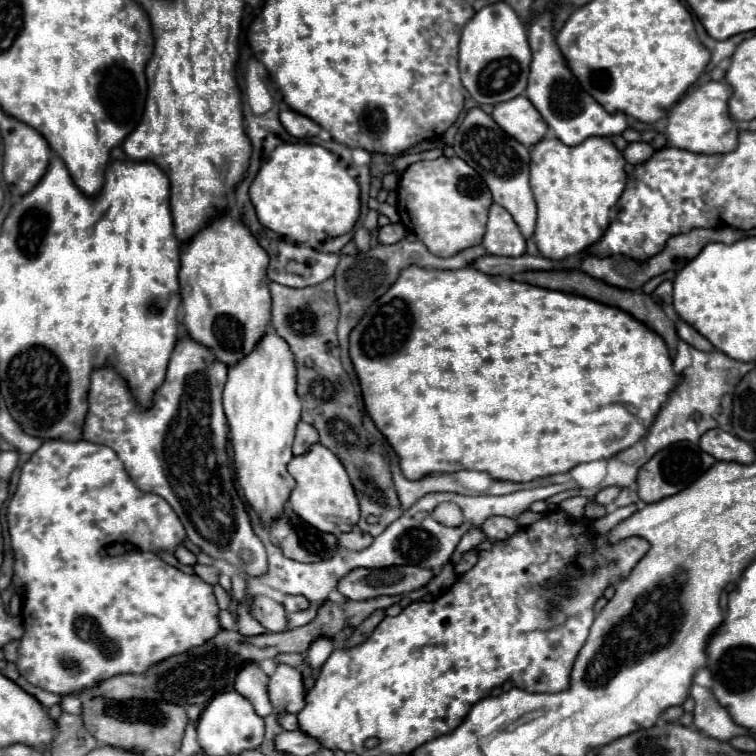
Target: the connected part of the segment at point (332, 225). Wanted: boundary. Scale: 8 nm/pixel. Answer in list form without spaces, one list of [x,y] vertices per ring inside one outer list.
[[[307,142],[277,146],[261,164],[249,196],[265,228],[303,244],[323,242],[325,236],[335,238],[351,232],[361,212],[359,182],[349,174],[341,158],[323,146]]]

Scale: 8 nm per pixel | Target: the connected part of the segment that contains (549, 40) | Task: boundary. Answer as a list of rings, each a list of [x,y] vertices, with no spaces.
[[[539,12],[529,20],[529,44],[533,52],[531,68],[529,68],[529,86],[525,90],[527,98],[539,110],[543,120],[555,132],[555,136],[567,144],[577,146],[589,136],[615,136],[621,134],[629,124],[623,112],[609,114],[595,102],[581,86],[579,80],[573,76],[571,68],[567,66],[565,56],[561,54],[553,30],[553,12]]]

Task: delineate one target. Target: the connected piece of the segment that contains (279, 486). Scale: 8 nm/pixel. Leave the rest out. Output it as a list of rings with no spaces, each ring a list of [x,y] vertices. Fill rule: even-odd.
[[[269,326],[263,338],[255,344],[255,350],[247,356],[243,356],[239,362],[235,362],[229,368],[229,380],[223,390],[223,406],[229,420],[231,430],[231,446],[233,446],[233,458],[237,468],[237,484],[243,488],[245,498],[253,506],[253,510],[259,514],[263,524],[269,524],[273,518],[281,516],[291,490],[295,488],[295,480],[287,472],[287,464],[291,462],[291,444],[295,436],[295,426],[301,418],[301,400],[297,396],[297,366],[295,356],[291,354],[291,348],[279,334],[275,334],[275,328]]]

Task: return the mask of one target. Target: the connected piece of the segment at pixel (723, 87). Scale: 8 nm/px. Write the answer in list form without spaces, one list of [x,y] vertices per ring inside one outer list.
[[[707,82],[703,86],[695,86],[679,100],[667,114],[667,140],[671,146],[697,152],[697,154],[721,154],[731,152],[737,146],[739,128],[737,122],[729,116],[729,98],[733,90],[727,82]]]

